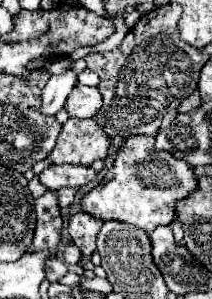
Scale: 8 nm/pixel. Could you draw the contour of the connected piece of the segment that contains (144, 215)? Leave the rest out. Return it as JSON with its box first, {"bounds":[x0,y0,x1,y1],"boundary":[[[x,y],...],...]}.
{"bounds":[82,137,196,233],"boundary":[[[128,137],[116,151],[114,165],[108,169],[102,185],[96,185],[82,197],[82,209],[96,219],[118,219],[144,229],[146,233],[154,231],[160,225],[170,225],[174,219],[174,203],[196,189],[196,177],[186,161],[180,161],[166,151],[154,151],[152,145],[154,137]]]}

